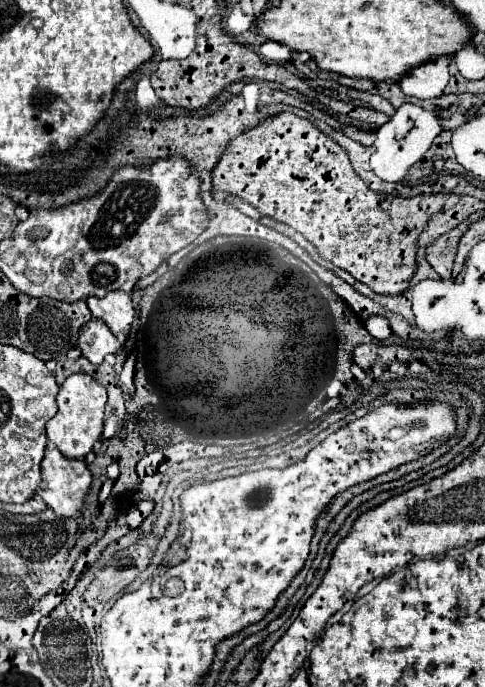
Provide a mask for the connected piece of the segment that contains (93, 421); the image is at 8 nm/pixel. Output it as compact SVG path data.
M74 373L60 385L56 403L58 413L46 425L48 441L68 459L84 459L102 435L106 389L88 373Z

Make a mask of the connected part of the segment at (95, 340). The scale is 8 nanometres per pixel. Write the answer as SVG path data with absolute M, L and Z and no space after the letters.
M90 319L80 329L78 349L90 363L100 365L106 355L120 349L120 341L114 339L114 333L110 333L110 327L102 319Z

